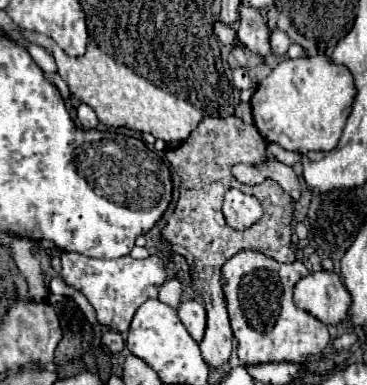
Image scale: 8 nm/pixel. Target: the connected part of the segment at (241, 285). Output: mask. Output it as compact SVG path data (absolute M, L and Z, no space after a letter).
M242 250L240 254L232 256L224 266L222 266L222 288L226 296L226 306L230 314L230 324L234 338L238 340L238 358L246 366L254 364L266 364L266 362L292 362L292 364L304 364L308 356L320 354L326 344L330 342L326 324L320 322L318 318L310 316L308 312L300 310L294 304L292 298L292 288L294 284L308 274L306 266L302 262L292 262L292 264L280 264L276 260L270 260L268 256L262 256L260 252L254 250Z

